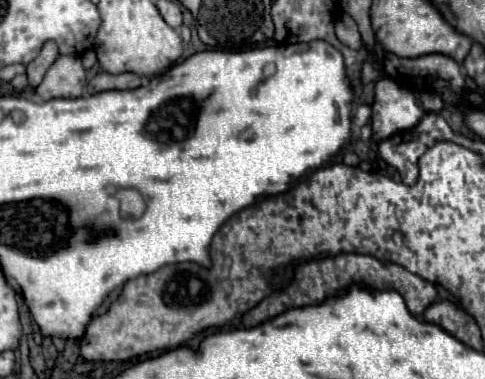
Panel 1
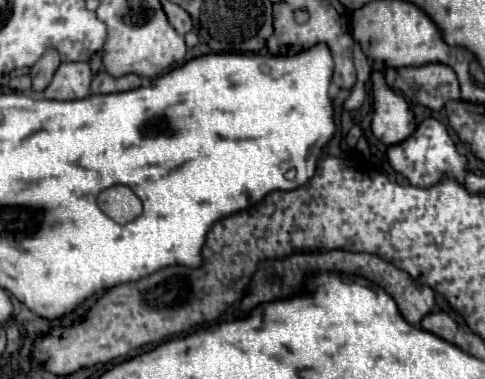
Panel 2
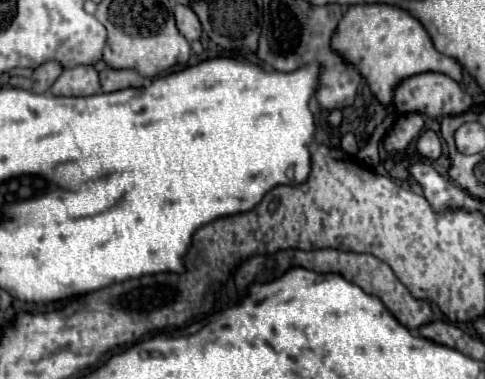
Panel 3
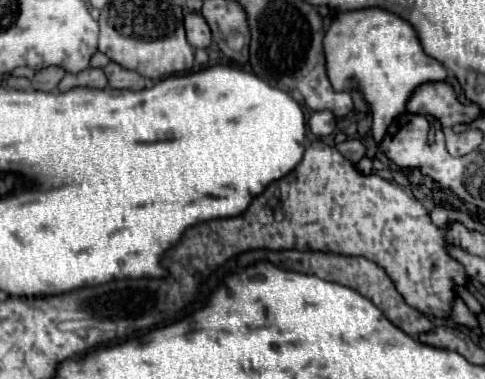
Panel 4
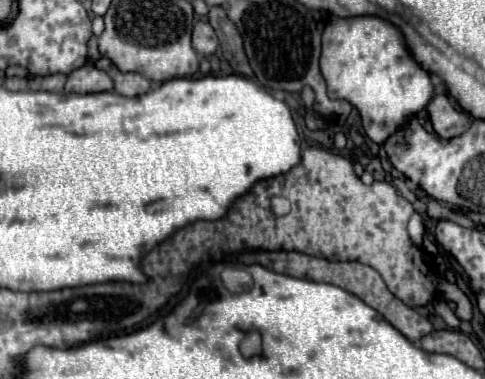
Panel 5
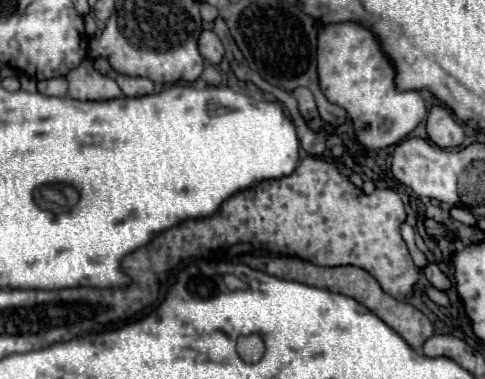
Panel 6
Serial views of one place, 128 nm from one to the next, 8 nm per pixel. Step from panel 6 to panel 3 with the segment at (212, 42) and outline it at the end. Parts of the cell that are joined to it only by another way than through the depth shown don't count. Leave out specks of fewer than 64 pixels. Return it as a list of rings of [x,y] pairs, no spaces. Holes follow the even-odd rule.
[[[178,4],[174,8],[174,18],[176,18],[176,26],[180,30],[180,34],[192,42],[192,40],[198,40],[200,34],[202,34],[202,28],[200,28],[200,22],[198,22],[198,16],[184,4]]]

